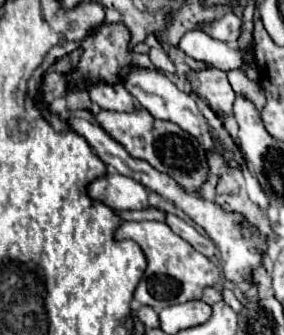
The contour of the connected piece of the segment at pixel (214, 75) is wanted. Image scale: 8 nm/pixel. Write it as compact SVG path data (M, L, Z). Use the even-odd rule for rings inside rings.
M210 67L210 69L198 71L198 79L200 79L200 87L192 87L192 91L212 109L218 109L222 113L232 113L236 95L228 83L226 73Z

